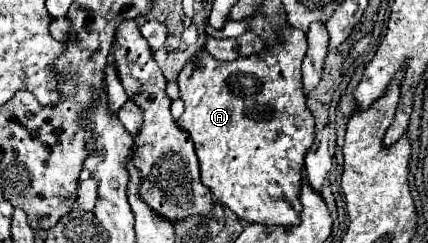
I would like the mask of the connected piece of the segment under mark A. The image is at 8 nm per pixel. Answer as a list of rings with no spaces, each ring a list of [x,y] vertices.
[[[314,21],[310,23],[306,35],[300,29],[288,27],[282,31],[280,39],[282,43],[276,47],[268,47],[262,53],[240,57],[230,63],[218,61],[208,51],[200,49],[178,73],[180,99],[186,105],[182,117],[178,119],[178,125],[194,141],[196,155],[200,161],[202,183],[212,191],[212,195],[222,205],[230,207],[240,219],[248,223],[290,227],[298,223],[298,215],[302,211],[298,199],[302,181],[302,163],[306,151],[314,143],[314,117],[306,109],[304,91],[306,93],[312,91],[320,81],[322,63],[328,51],[328,31],[322,21]]]

